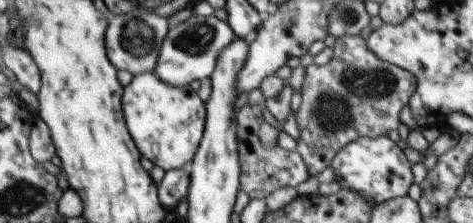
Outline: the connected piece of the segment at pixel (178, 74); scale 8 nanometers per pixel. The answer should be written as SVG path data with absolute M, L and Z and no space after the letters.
M190 16L169 30L160 47L159 59L154 69L162 82L174 88L189 86L191 81L209 77L216 66L219 52L233 41L237 35L228 22L216 16Z

